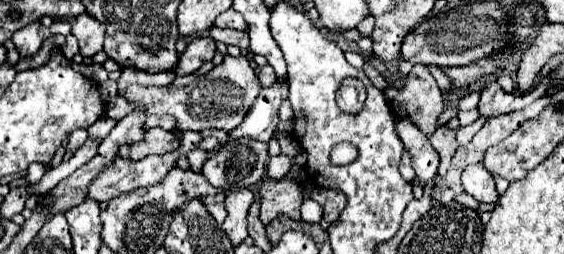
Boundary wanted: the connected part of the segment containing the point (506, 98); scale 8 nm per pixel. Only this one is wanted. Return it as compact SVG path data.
M491 81L481 89L479 113L485 117L491 117L491 115L495 117L495 115L523 109L529 103L533 103L535 99L539 99L545 89L547 89L547 85L539 85L529 95L515 95L515 93L505 93L497 81Z

